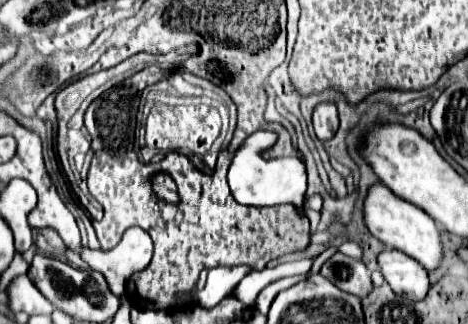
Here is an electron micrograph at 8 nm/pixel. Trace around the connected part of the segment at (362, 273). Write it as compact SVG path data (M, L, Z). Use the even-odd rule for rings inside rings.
M331 255L323 267L321 267L323 277L327 277L333 285L343 289L345 293L351 293L355 297L367 297L373 289L371 275L363 261L351 259L347 255Z

